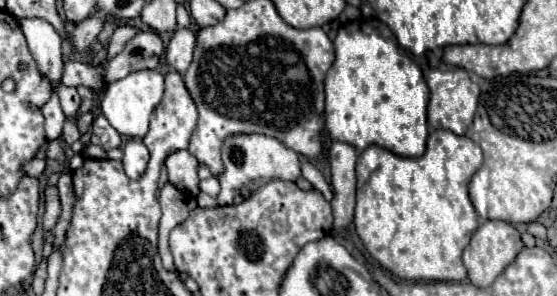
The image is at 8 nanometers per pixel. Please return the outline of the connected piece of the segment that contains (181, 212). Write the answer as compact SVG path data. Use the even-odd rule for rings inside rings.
M167 183L161 189L159 201L161 201L161 209L163 209L163 217L159 221L159 257L167 271L179 273L173 265L173 257L169 251L169 233L173 227L177 227L179 223L183 223L189 217L189 213L197 207L197 201L193 195L179 191L171 183Z

